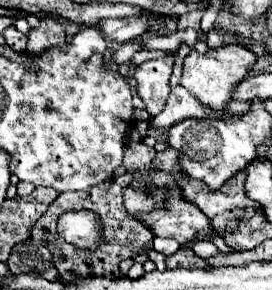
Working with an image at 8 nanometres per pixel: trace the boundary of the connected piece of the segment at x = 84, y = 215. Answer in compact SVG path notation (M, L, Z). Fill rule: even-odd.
M69 210L59 216L57 232L79 250L97 250L103 242L103 224L93 210Z

